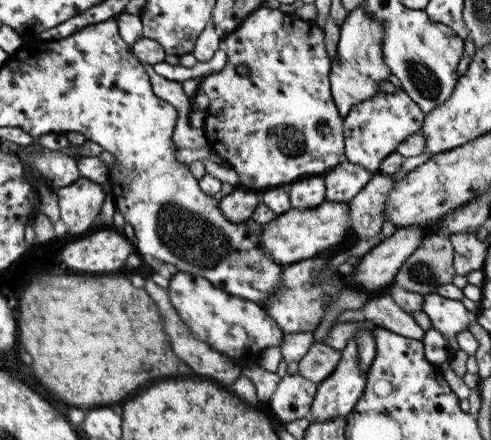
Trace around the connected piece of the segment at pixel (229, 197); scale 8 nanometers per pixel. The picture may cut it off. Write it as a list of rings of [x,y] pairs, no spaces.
[[[237,187],[219,201],[222,214],[233,223],[244,223],[251,218],[256,206],[261,201],[260,193]]]

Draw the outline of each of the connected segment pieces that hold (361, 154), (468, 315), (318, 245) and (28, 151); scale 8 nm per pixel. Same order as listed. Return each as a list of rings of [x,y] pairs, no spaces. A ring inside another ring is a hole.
[[[400,87],[396,93],[379,90],[372,98],[352,107],[346,116],[343,126],[345,158],[372,173],[378,172],[388,155],[397,151],[406,138],[422,129],[424,120],[425,114],[404,89]]]
[[[438,293],[424,295],[422,310],[430,318],[433,328],[449,340],[450,354],[458,350],[456,337],[475,321],[472,312],[468,311],[460,300],[452,300]]]
[[[328,200],[320,203],[316,206],[316,208],[309,208],[306,210],[291,208],[284,214],[277,215],[274,220],[271,220],[263,225],[264,230],[260,235],[260,248],[265,250],[265,253],[268,255],[269,259],[272,260],[272,262],[275,262],[280,266],[294,264],[318,256],[319,253],[330,248],[331,246],[344,244],[347,230],[349,230],[348,218],[351,217],[349,215],[350,211],[351,208],[349,203]]]
[[[38,142],[21,148],[18,155],[24,166],[35,168],[57,189],[75,183],[78,178],[82,177],[76,158],[60,151],[45,149]]]

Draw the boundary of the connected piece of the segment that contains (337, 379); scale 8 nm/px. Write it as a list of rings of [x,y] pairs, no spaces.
[[[354,336],[343,348],[335,371],[317,384],[310,420],[319,423],[350,414],[364,393],[367,377],[359,365]]]

